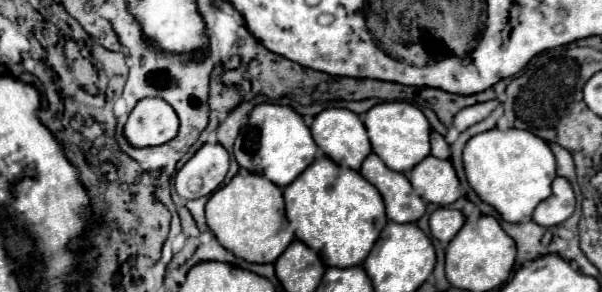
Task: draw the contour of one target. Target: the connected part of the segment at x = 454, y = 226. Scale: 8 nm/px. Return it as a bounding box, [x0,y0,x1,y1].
[429,208,465,246]

